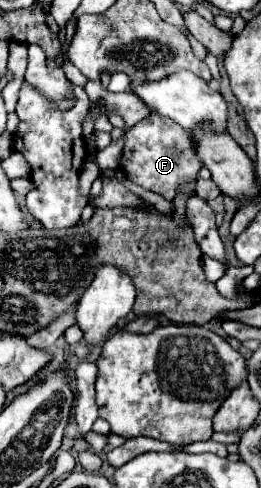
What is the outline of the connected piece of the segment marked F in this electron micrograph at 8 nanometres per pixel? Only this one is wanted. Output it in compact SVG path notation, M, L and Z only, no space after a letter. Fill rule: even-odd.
M148 115L124 133L124 153L120 169L146 191L154 191L164 199L172 201L176 187L184 179L196 179L202 161L194 153L194 143L178 123L162 115Z

